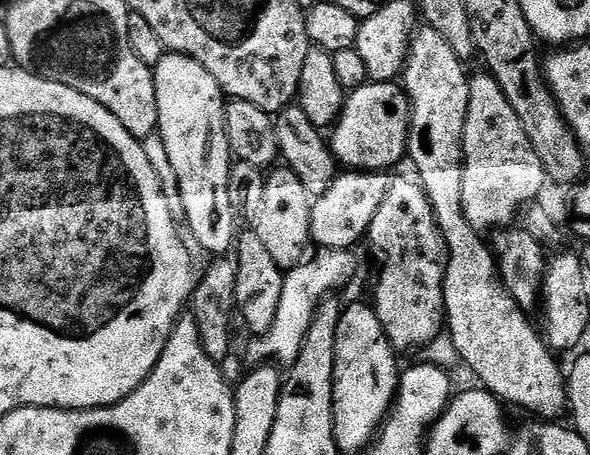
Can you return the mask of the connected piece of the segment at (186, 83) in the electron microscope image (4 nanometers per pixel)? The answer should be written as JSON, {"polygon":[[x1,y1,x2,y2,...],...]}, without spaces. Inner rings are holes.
{"polygon":[[165,53,154,73,160,117,158,133,180,184,187,229,198,240,201,251,209,250,212,256,227,255,238,234,238,216,230,204,234,155,226,136,224,90,198,60,186,54]]}

